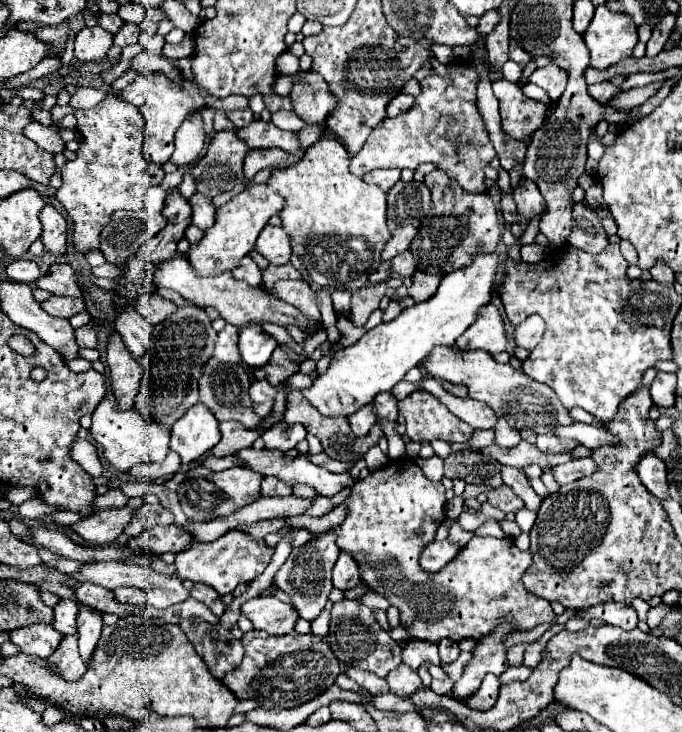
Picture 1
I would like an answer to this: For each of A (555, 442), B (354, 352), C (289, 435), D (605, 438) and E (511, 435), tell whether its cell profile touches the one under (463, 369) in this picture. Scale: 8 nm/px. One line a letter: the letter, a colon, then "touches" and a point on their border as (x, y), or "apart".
A: touches (546, 432)
B: touches (438, 348)
C: apart
D: touches (563, 425)
E: touches (508, 422)

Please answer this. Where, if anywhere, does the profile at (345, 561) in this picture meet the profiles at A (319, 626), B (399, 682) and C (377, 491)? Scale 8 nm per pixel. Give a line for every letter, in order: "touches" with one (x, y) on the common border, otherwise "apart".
A: apart
B: apart
C: touches (355, 561)

